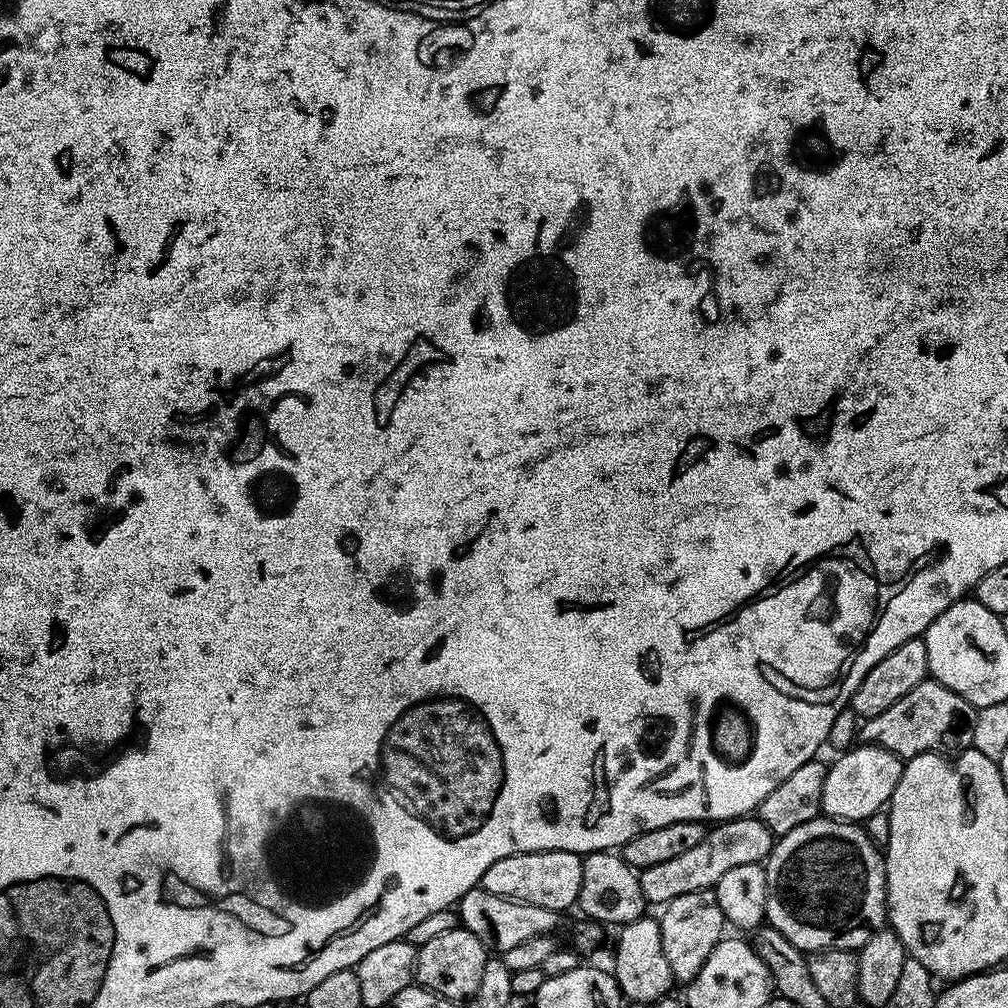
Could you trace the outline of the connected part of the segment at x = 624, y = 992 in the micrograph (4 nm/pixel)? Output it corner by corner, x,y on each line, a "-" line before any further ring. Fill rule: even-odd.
651,915
640,916
634,922
619,929
620,937
616,940
616,968
614,975
620,994
625,1001
650,1006
656,1000
663,1000
674,987
670,962
666,962
666,953
662,950
662,930
659,919

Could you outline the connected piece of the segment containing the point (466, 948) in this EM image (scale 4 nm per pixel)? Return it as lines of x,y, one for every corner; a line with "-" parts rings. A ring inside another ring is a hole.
458,926
454,930
446,930
446,934
435,936
431,942
426,942
418,949
414,980
419,987
429,988
448,1000
471,1001
482,986
482,970
489,958
489,949
478,942
474,934

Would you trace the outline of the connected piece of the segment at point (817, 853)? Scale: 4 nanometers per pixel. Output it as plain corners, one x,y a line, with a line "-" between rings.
823,814
802,826
794,826
790,834
779,837
764,864
766,874
766,920
786,942
805,954
826,950
860,949
870,942
875,932
886,924
888,887
884,877
884,856
859,823
834,820

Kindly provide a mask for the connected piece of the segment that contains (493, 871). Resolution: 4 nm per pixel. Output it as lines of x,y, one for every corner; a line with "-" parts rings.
519,852
494,862
494,866
490,866
490,870
482,874
479,887
485,888
490,894
521,900
534,906
546,906
546,910
554,910
560,914
563,913
563,908
568,908
571,904
573,907
580,899
583,865
581,853
578,852

